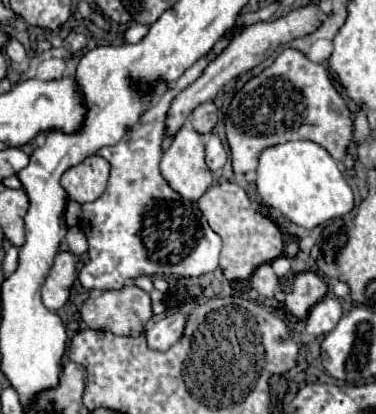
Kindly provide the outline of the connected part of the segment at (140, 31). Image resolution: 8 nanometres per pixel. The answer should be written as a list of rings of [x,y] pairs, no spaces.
[[[135,23],[135,25],[131,25],[131,27],[125,31],[125,39],[127,39],[127,43],[137,43],[137,41],[141,41],[141,37],[145,37],[147,31],[149,31],[149,29],[147,29],[145,25]]]

